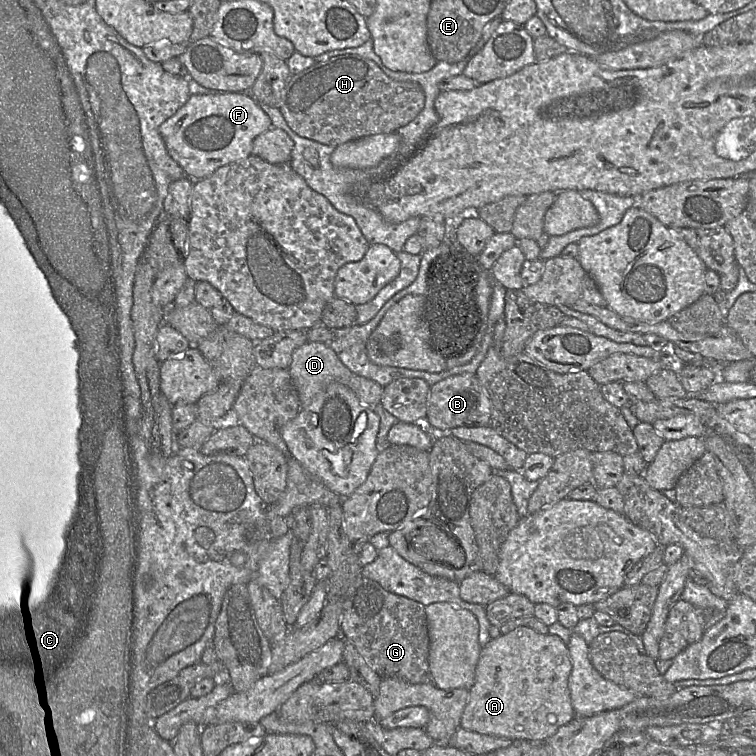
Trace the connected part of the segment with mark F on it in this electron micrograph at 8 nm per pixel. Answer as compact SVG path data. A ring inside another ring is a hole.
M250 92L191 95L188 101L159 127L171 158L191 180L203 179L218 168L252 155L254 139L272 127L271 119Z

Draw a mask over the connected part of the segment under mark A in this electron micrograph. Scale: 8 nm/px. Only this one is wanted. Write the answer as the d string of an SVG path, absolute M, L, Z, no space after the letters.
M518 626L507 634L490 640L481 648L479 660L475 672L475 681L469 689L469 700L461 717L461 727L480 734L492 735L496 737L508 738L510 740L526 740L533 743L544 743L552 737L560 727L575 719L576 712L572 706L570 690L568 686L569 675L572 671L568 645L558 635L542 634L527 626Z

